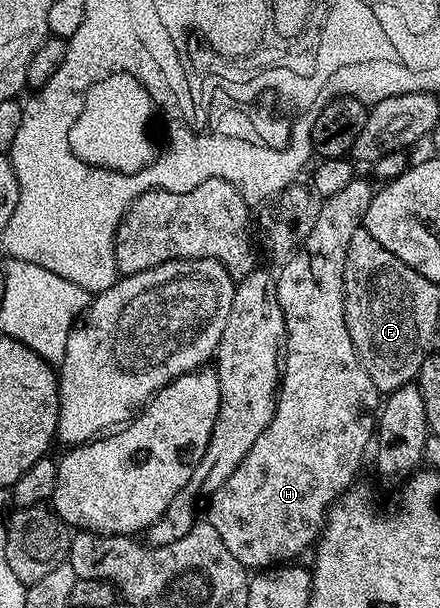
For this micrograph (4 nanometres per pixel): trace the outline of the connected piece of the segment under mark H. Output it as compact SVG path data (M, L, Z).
M355 177L351 181L351 185L345 186L339 193L335 193L335 197L324 200L322 209L319 210L319 217L316 218L315 227L311 229L297 251L285 260L280 268L282 269L281 275L279 271L276 276L277 300L283 309L283 317L287 324L287 354L283 359L283 374L279 384L275 417L271 421L271 425L267 425L267 429L263 429L263 433L259 433L259 441L255 441L255 445L251 445L247 457L243 457L243 461L239 461L235 473L231 473L231 477L227 477L227 481L223 481L223 485L219 485L217 492L207 501L207 511L209 507L207 522L215 525L219 537L223 537L223 545L227 545L227 550L234 555L235 561L239 561L247 569L266 569L274 565L285 565L296 560L293 558L296 555L303 554L308 547L310 550L316 544L324 528L330 507L338 497L354 486L355 480L353 478L356 477L357 470L361 467L361 458L364 457L365 450L368 447L370 450L371 444L374 442L375 420L379 414L379 392L377 386L371 381L371 377L367 377L361 359L357 356L357 350L353 348L353 342L345 324L345 254L347 253L347 241L351 241L351 233L355 233L362 226L367 213L367 205L371 205L373 200L374 190L374 184L369 184L367 180L361 179L361 177Z

